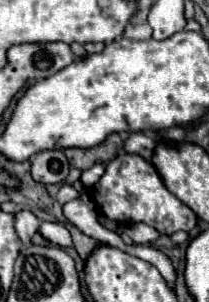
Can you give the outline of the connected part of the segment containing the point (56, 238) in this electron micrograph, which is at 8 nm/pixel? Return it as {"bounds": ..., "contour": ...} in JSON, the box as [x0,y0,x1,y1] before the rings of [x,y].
{"bounds":[37,221,71,249],"contour":[[[43,221],[43,223],[39,225],[37,231],[41,233],[43,239],[51,241],[53,245],[59,245],[59,247],[63,247],[63,249],[71,247],[71,235],[69,235],[69,231],[67,231],[61,223],[49,223],[49,221]]]}

